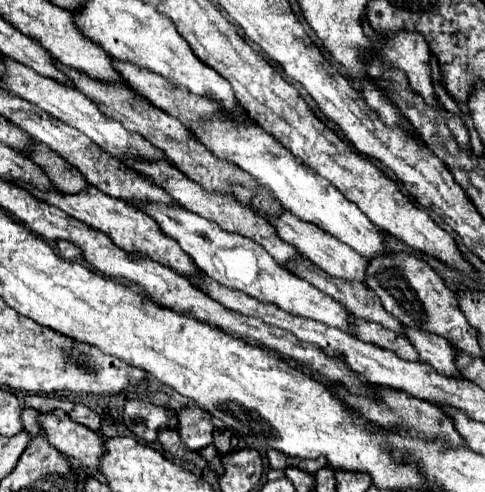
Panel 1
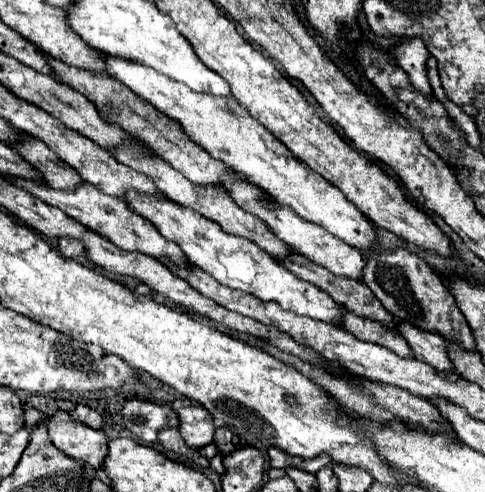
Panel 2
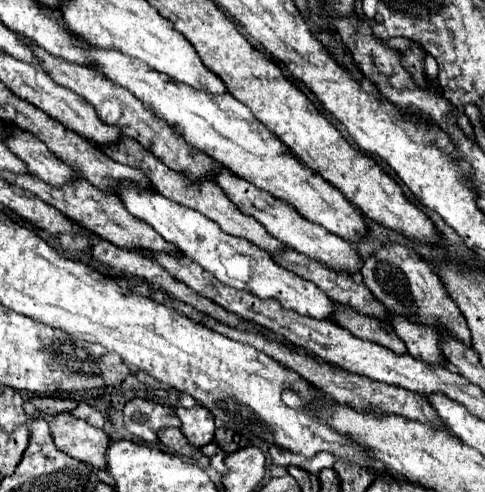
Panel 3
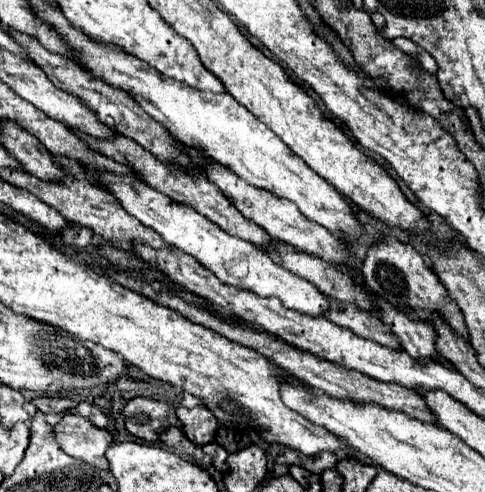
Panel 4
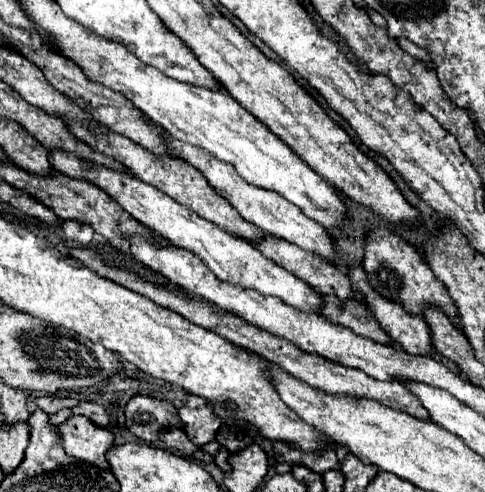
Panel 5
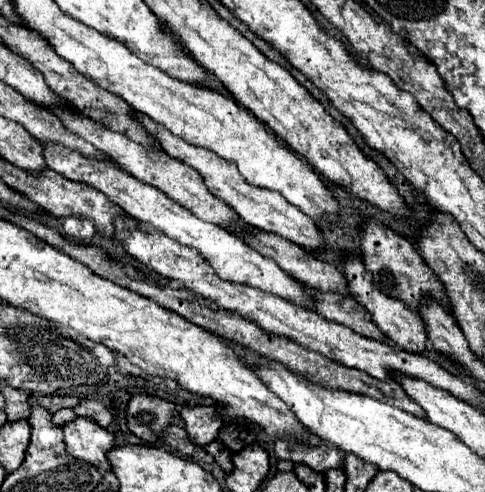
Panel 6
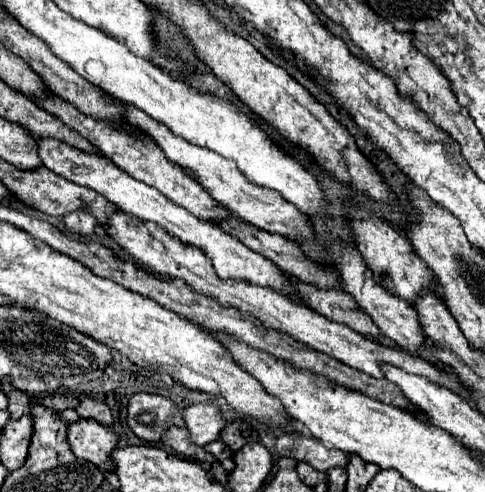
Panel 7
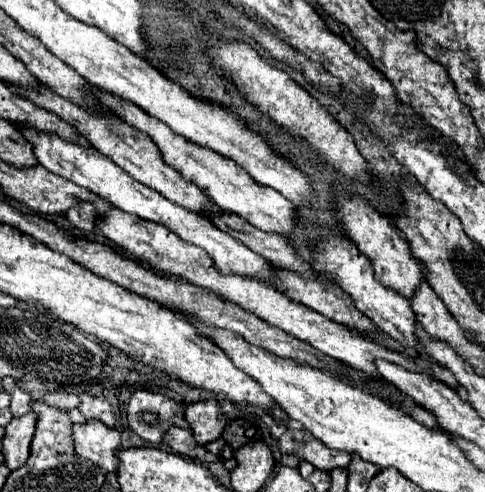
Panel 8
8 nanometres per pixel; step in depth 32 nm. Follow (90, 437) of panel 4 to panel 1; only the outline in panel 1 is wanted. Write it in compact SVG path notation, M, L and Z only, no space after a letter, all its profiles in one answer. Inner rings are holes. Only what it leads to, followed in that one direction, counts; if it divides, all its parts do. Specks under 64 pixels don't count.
M64 410L40 414L40 428L48 434L48 442L68 458L82 460L90 468L98 468L104 456L104 436L86 426L76 424Z

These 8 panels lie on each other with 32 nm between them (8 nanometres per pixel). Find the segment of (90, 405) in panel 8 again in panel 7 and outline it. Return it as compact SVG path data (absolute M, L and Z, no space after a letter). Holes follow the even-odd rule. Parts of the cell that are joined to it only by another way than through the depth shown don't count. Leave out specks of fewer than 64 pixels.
M82 396L80 400L82 400L82 402L78 404L76 410L78 410L78 414L80 414L82 418L92 418L92 420L104 424L104 426L112 426L112 424L114 424L112 410L110 410L110 406L108 406L104 400L100 400L100 398L90 398L90 396Z

